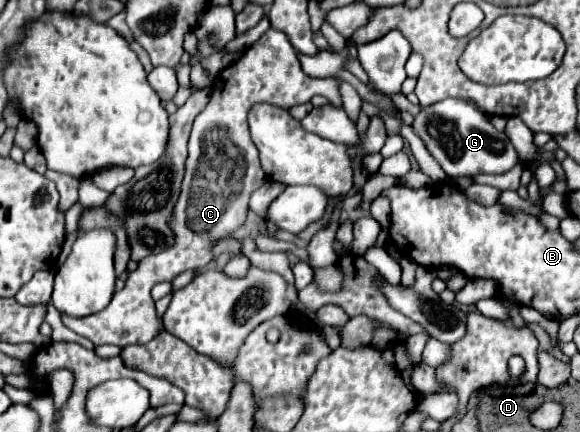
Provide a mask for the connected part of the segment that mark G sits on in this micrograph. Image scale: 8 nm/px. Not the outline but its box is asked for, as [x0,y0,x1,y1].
[412,99,518,179]

